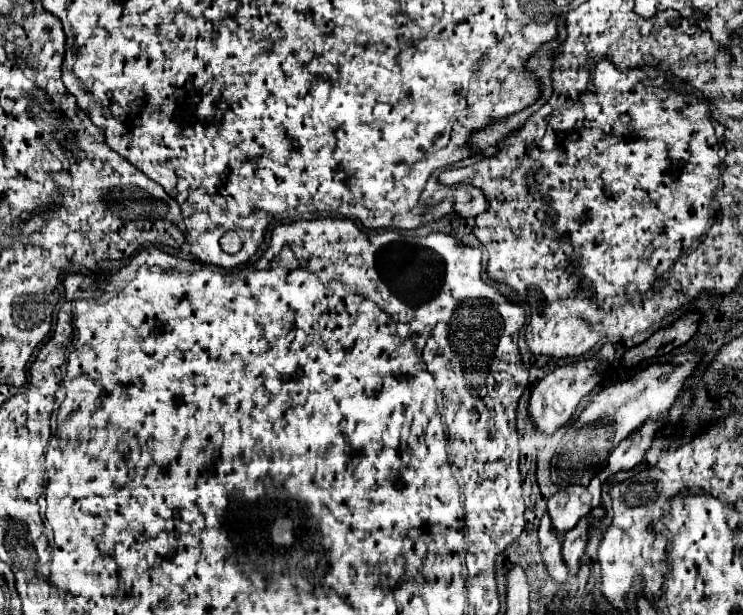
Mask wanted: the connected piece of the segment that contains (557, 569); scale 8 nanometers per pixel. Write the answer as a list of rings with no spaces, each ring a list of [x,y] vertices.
[[[548,514],[542,516],[540,522],[540,552],[544,558],[544,564],[548,568],[548,574],[556,580],[556,582],[564,582],[568,578],[568,568],[564,564],[562,558],[562,544],[560,544],[560,536],[554,530],[554,524],[550,520]]]

